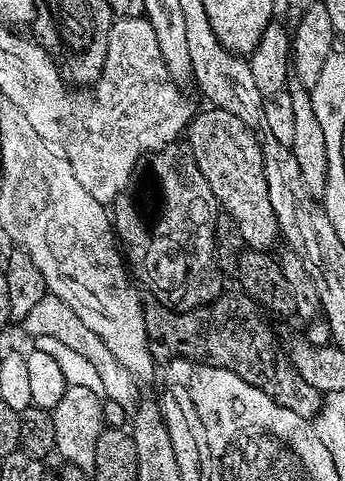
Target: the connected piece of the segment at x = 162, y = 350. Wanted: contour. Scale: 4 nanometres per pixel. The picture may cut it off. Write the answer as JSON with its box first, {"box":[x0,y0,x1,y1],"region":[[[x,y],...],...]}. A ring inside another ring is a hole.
{"box":[143,290,324,421],"region":[[[242,290],[224,291],[213,302],[202,304],[188,312],[177,312],[167,308],[154,294],[144,291],[143,317],[145,330],[151,343],[151,355],[164,361],[196,360],[198,364],[217,366],[221,370],[229,370],[237,374],[237,378],[245,378],[249,386],[257,386],[265,394],[273,398],[285,410],[293,410],[293,414],[301,414],[301,418],[314,421],[323,405],[324,393],[313,390],[287,357],[286,347],[275,337],[271,329],[268,313],[259,307],[258,300]]]}

